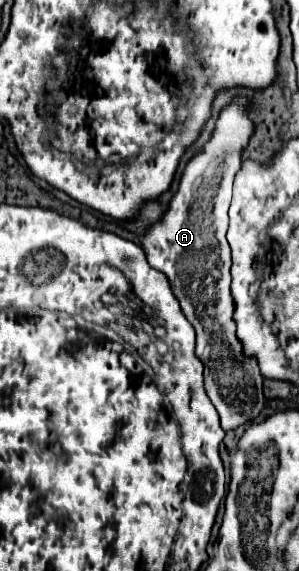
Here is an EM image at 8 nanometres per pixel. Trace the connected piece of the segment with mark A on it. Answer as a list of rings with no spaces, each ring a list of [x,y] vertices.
[[[236,96],[224,106],[210,140],[186,162],[178,192],[172,196],[166,212],[158,222],[150,224],[140,238],[148,264],[166,274],[184,316],[196,330],[196,356],[204,364],[206,392],[220,414],[224,432],[230,432],[248,420],[256,420],[264,408],[258,364],[254,358],[242,354],[242,346],[234,334],[234,304],[230,298],[232,262],[230,246],[226,242],[232,180],[242,168],[242,152],[256,130],[256,124],[250,118],[254,110],[256,104],[248,96]]]

